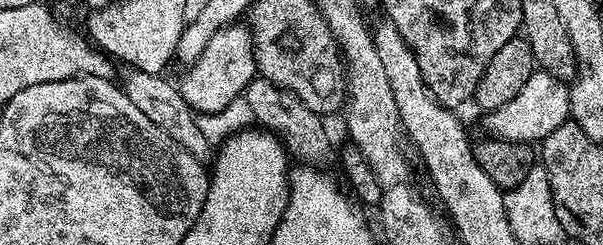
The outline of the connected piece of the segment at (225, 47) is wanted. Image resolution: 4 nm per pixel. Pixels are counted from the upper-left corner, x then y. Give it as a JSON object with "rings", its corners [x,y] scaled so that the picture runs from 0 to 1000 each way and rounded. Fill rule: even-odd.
{"rings":[[[390,94],[358,127],[345,167],[345,192],[332,241],[307,286],[299,359],[305,404],[323,461],[358,461],[371,453],[378,420],[406,384],[411,339],[430,310],[428,261],[421,253],[421,139],[406,98]]]}

